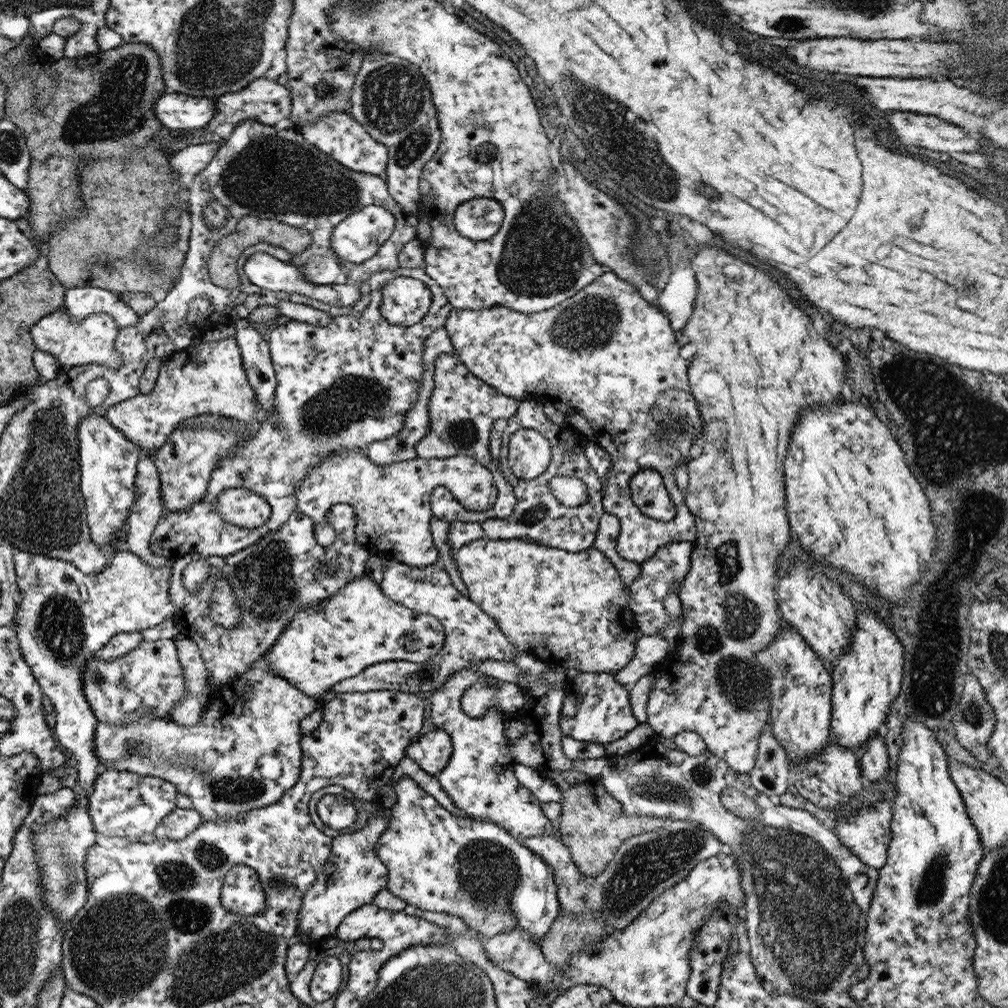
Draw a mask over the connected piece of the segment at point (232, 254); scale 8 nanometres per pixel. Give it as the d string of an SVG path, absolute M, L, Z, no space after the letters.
M244 216L237 222L237 226L231 234L219 240L219 246L211 253L208 268L214 284L226 290L235 290L241 284L237 271L237 260L240 255L248 247L264 242L279 246L290 254L298 254L306 250L306 247L312 242L312 235L305 228L290 225L288 221Z

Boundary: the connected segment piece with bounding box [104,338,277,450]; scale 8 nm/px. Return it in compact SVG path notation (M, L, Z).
M232 338L197 345L191 344L185 349L171 353L164 360L160 366L155 387L148 395L139 393L134 398L119 402L117 405L107 408L104 416L114 428L122 432L128 441L132 441L143 450L155 450L164 445L181 422L199 414L219 415L246 423L256 419L257 422L272 423L273 426L277 426L275 408L272 406L269 409L259 408L244 371L242 357L238 342Z

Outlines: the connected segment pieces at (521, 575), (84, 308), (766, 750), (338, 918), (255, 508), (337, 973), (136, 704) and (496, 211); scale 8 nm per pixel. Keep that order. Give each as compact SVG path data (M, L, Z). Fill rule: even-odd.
M478 538L470 541L468 544L461 546L458 551L453 554L453 564L456 565L460 573L460 579L467 586L470 600L474 601L478 606L487 612L493 621L504 631L513 645L516 645L526 653L534 655L538 660L545 662L551 668L576 669L584 673L615 673L617 670L624 668L634 658L637 648L637 634L635 631L636 622L630 612L631 590L625 587L625 582L619 575L616 567L610 562L609 558L604 556L600 550L596 550L593 546L583 550L582 552L572 553L566 550L552 548L541 543L532 543L522 541L520 539L488 539Z
M69 288L64 292L64 306L72 324L80 324L90 314L108 314L119 328L134 326L138 316L119 298L101 288Z
M766 723L759 738L760 754L756 757L755 765L750 770L755 788L766 797L785 794L788 790L788 777L791 763L784 748L779 745L772 734L770 723Z
M382 807L374 817L368 817L368 822L358 832L346 832L332 840L328 862L318 872L316 882L306 890L302 898L297 932L309 934L313 940L333 936L348 914L372 904L374 897L386 888L388 869L374 851L380 834L388 826L389 814Z
M243 486L224 489L215 505L216 511L226 522L249 529L261 527L271 513L265 498Z
M324 957L316 967L310 994L315 1002L324 1002L336 996L342 986L342 964L338 957Z
M160 639L154 642L143 640L134 650L111 661L105 661L98 656L98 653L89 654L90 659L85 660L85 669L81 678L81 691L98 721L124 726L142 715L148 715L149 718L170 719L173 706L185 697L180 695L182 684L185 686L185 678L183 678L183 668L178 660L175 639Z
M478 197L463 202L455 210L453 223L461 235L481 241L492 238L504 218L505 211L497 200Z

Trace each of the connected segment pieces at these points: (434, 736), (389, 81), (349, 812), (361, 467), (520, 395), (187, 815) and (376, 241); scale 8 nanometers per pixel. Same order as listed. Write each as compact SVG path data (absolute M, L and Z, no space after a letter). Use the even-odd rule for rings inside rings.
M442 729L430 731L407 746L405 757L411 758L426 774L436 776L448 764L453 746Z
M388 53L366 54L350 95L350 115L364 130L388 149L384 179L390 196L414 219L419 216L419 182L422 167L433 159L441 139L432 95L420 69Z
M328 794L317 805L318 817L322 819L332 830L348 830L354 823L354 808L346 797Z
M345 448L340 453L331 454L322 464L313 468L306 475L297 490L297 510L314 521L314 537L325 549L335 541L338 534L328 518L330 509L335 504L348 504L355 510L357 518L355 526L357 542L362 549L366 550L367 555L380 554L380 556L394 557L396 560L412 566L428 566L439 562L439 550L434 544L429 527L429 520L433 516L429 500L434 488L446 487L466 510L472 512L490 510L497 501L497 488L492 471L475 458L466 455L439 459L416 457L412 460L380 466L374 464L364 455L364 452L360 448L354 450Z
M609 271L596 278L596 280L588 284L588 286L585 286L578 294L572 296L572 298L564 300L562 304L558 304L558 306L554 306L549 310L542 310L538 313L521 314L505 307L470 311L454 309L452 313L448 315L446 326L456 356L468 368L468 371L471 371L472 374L480 378L480 380L487 382L502 394L511 396L519 402L532 400L542 405L551 404L567 416L580 414L580 416L584 416L584 418L592 422L593 428L602 436L603 443L601 443L601 447L610 455L612 461L612 466L601 488L601 505L604 508L603 512L608 512L608 514L616 516L620 521L620 534L616 537L615 549L622 558L638 564L647 561L653 554L656 554L656 551L661 546L666 544L681 542L694 544L697 535L695 518L691 510L686 506L685 493L677 487L674 471L677 466L681 465L681 462L688 461L687 458L688 455L690 455L690 448L697 439L697 436L701 433L701 430L703 430L703 420L700 409L698 408L698 403L689 385L687 376L689 362L680 356L681 343L676 338L675 331L671 328L670 319L658 311L658 309L648 305L648 302L642 298L636 286L620 278L614 271ZM640 471L656 471L661 474L665 489L668 491L676 507L676 514L672 520L664 522L650 518L634 504L629 484L631 477Z
M174 808L153 832L162 841L182 841L203 822L196 810Z
M368 205L347 216L338 223L331 234L331 249L339 261L347 261L360 266L372 262L376 253L383 250L384 242L394 235L395 216L385 207Z

